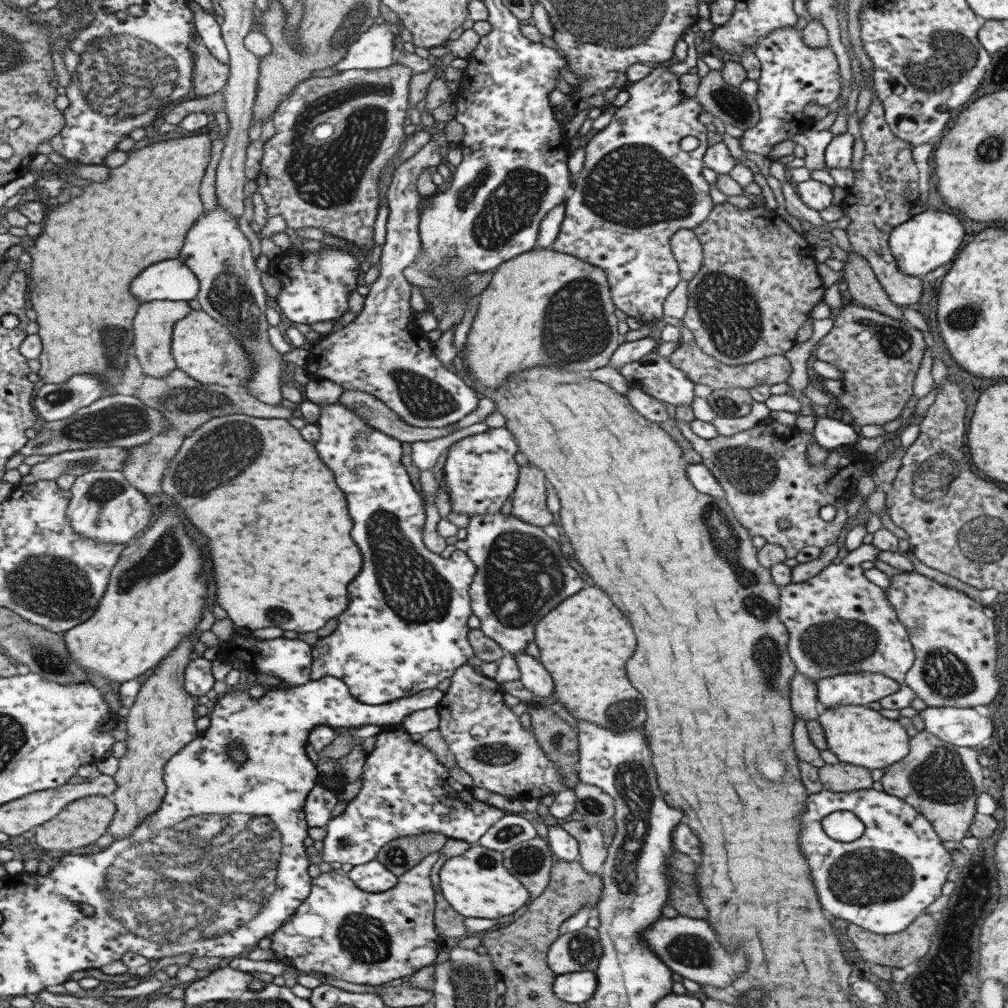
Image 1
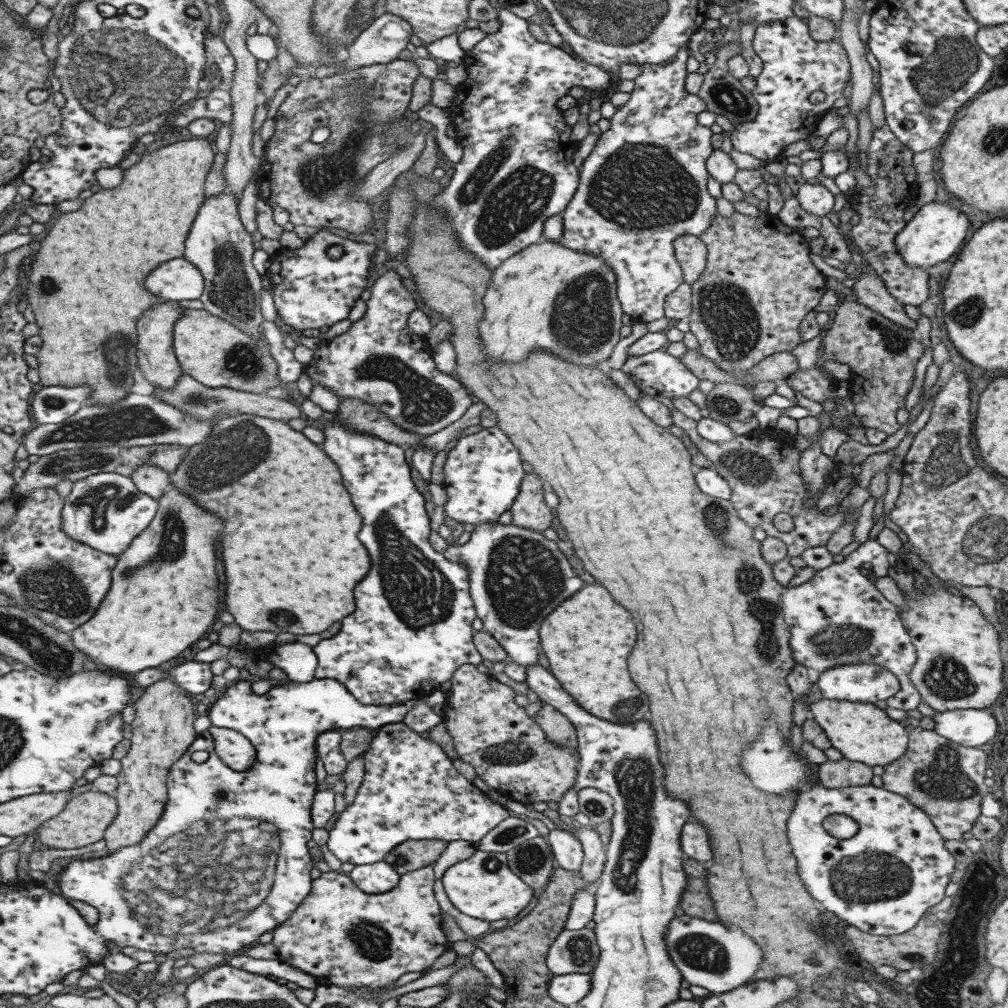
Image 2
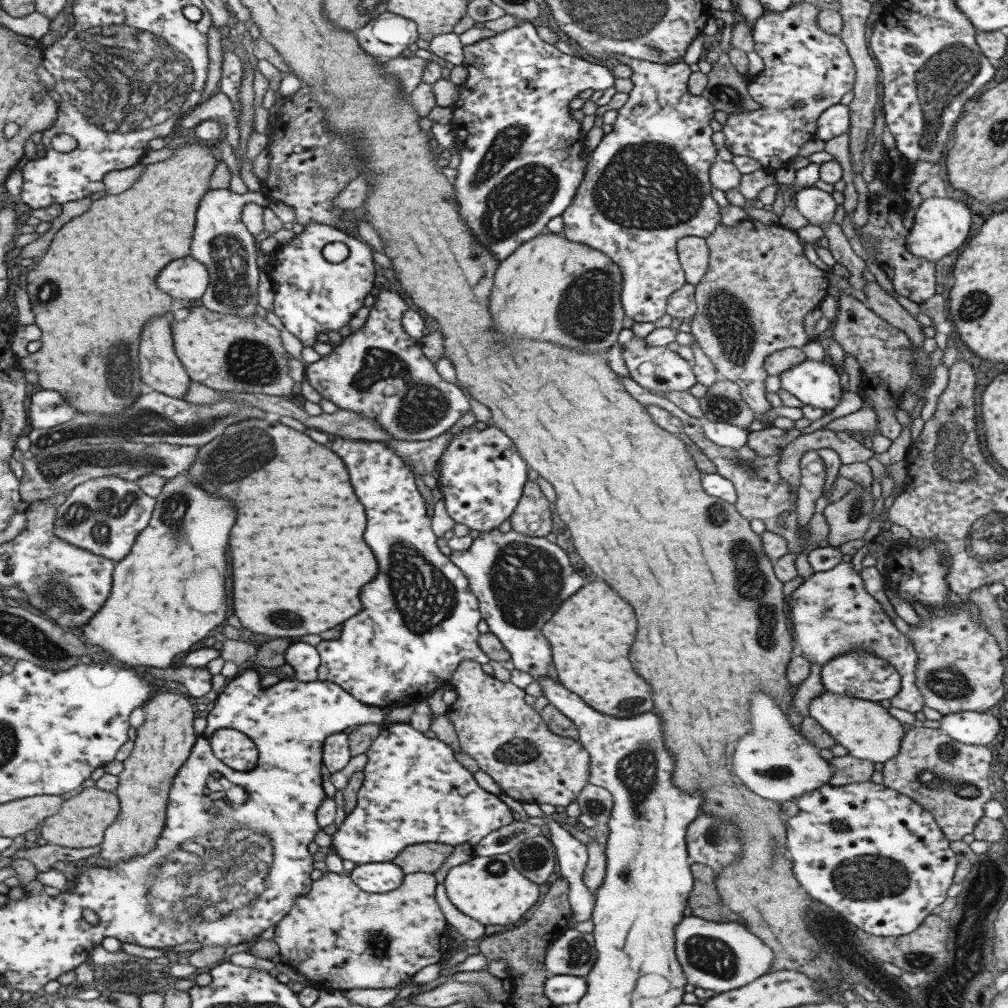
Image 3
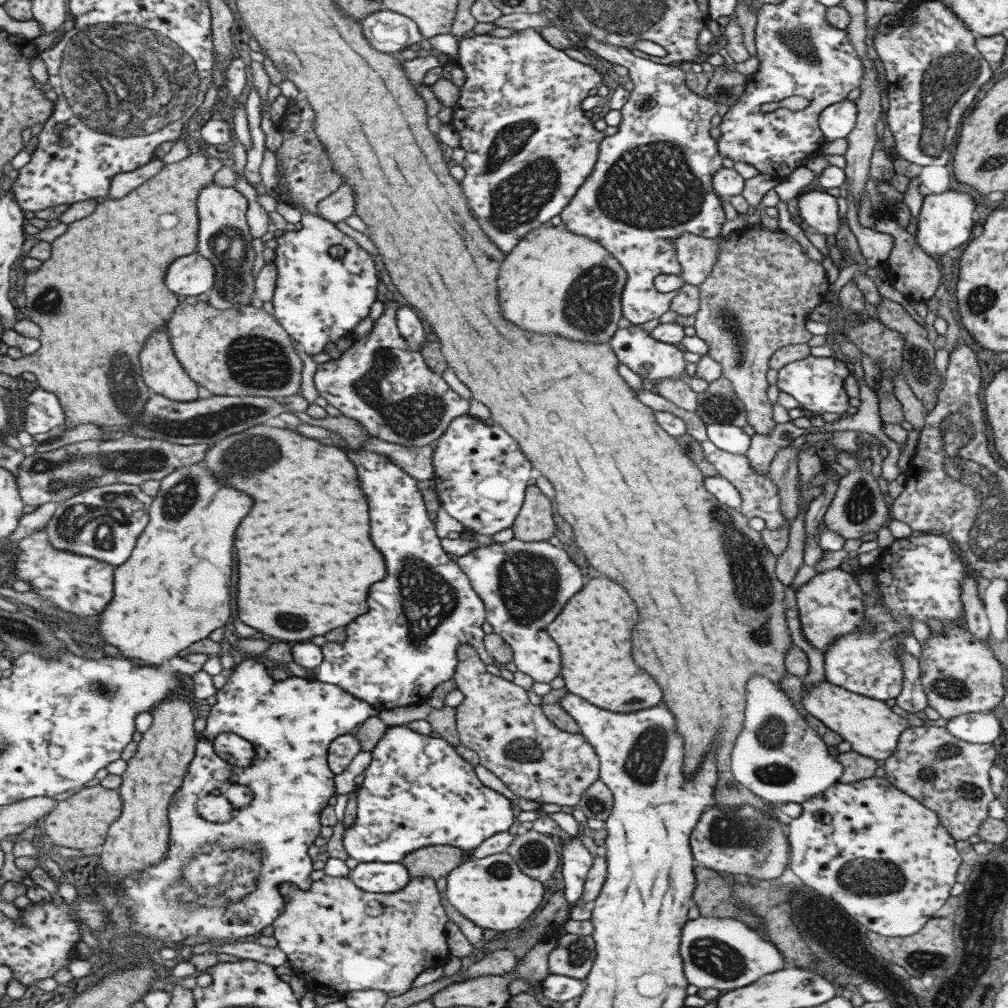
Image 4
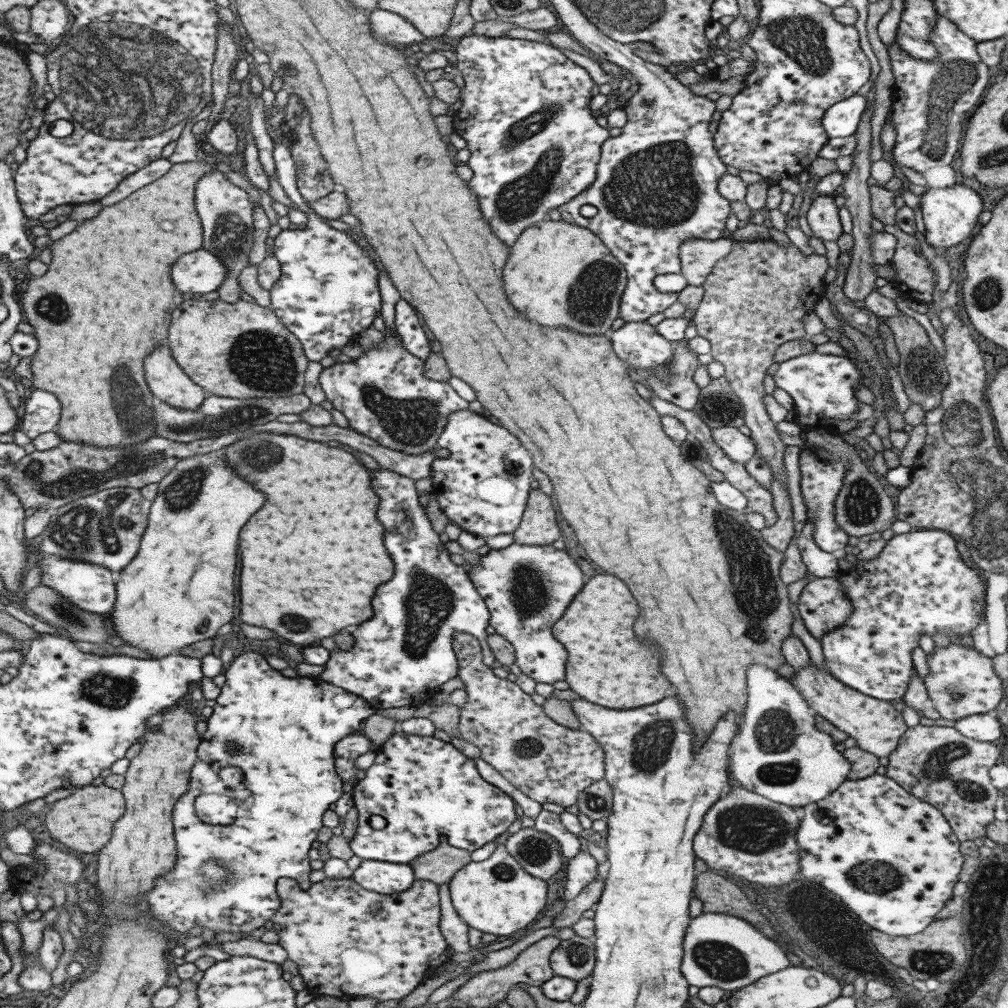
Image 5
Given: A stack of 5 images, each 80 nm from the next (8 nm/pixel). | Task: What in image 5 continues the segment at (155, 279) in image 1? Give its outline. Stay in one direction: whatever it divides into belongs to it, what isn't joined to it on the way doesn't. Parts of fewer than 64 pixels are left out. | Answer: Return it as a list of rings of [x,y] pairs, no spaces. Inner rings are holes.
[[[202,248],[181,256],[175,264],[175,286],[181,291],[200,296],[206,292],[217,291],[227,280],[227,267],[214,253]]]

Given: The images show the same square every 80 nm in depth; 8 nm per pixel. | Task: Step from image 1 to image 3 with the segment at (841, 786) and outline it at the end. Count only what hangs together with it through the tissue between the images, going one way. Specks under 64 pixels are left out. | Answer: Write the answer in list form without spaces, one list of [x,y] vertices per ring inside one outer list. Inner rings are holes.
[[[851,755],[833,757],[828,762],[832,768],[832,775],[826,783],[831,786],[865,782],[871,778],[874,771],[873,763],[855,759]]]

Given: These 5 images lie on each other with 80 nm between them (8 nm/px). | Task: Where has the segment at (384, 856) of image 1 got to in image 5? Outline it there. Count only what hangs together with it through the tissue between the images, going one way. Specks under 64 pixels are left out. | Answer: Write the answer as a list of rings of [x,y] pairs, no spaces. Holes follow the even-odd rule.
[[[441,843],[410,860],[408,865],[412,868],[416,879],[428,880],[439,885],[448,884],[455,871],[469,861],[471,861],[470,852]]]

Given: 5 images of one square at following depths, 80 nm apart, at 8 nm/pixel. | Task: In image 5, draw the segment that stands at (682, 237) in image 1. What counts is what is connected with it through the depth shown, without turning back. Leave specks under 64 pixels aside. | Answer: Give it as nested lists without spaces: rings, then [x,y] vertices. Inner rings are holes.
[[[683,239],[678,246],[680,274],[687,285],[700,286],[713,265],[731,250],[732,240]]]

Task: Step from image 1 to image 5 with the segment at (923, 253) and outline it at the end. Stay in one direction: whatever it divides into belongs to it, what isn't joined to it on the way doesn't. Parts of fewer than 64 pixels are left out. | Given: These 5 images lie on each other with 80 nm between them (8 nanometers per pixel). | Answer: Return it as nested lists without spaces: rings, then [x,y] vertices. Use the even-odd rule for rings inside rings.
[[[962,185],[948,186],[947,188],[928,188],[919,195],[919,206],[923,217],[925,242],[934,246],[935,250],[949,248],[965,240],[973,226],[977,224],[981,212],[981,198],[972,189]]]

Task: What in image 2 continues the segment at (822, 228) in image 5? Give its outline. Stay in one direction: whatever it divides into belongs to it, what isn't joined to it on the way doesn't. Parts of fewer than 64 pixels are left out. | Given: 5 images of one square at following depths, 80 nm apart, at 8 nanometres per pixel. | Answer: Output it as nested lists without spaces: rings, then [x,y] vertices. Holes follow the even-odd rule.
[[[797,182],[794,184],[795,198],[799,208],[811,216],[823,216],[832,211],[834,195],[820,184]]]

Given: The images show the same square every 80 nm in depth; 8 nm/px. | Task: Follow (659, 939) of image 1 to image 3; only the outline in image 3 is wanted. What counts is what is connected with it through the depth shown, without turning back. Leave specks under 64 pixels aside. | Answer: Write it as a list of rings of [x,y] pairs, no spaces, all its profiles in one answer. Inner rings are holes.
[[[690,915],[674,928],[674,953],[686,983],[697,988],[727,992],[759,978],[771,964],[771,950],[735,922],[706,921]]]

